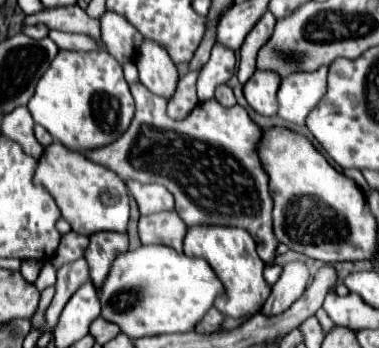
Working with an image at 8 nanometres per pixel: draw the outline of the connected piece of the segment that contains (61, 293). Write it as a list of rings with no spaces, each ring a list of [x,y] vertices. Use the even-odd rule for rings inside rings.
[[[85,257],[69,263],[69,265],[63,265],[57,271],[55,297],[53,297],[53,301],[51,301],[49,309],[47,309],[47,329],[45,331],[51,331],[57,325],[57,319],[59,319],[65,303],[69,301],[69,297],[81,285],[85,285],[87,281],[91,281],[91,277],[89,277],[89,265],[85,263]]]

